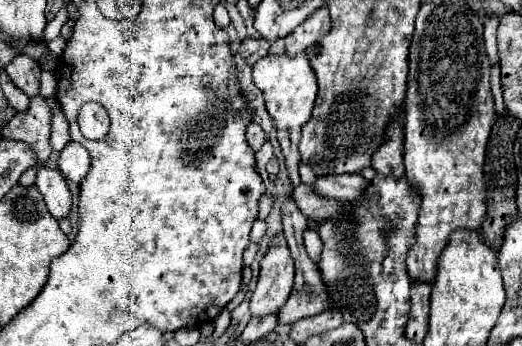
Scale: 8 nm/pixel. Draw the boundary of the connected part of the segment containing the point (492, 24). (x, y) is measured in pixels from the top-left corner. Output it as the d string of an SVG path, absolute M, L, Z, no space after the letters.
M488 16L484 24L484 42L486 42L486 52L492 64L498 64L498 50L496 50L496 30L498 30L500 18L498 16Z

